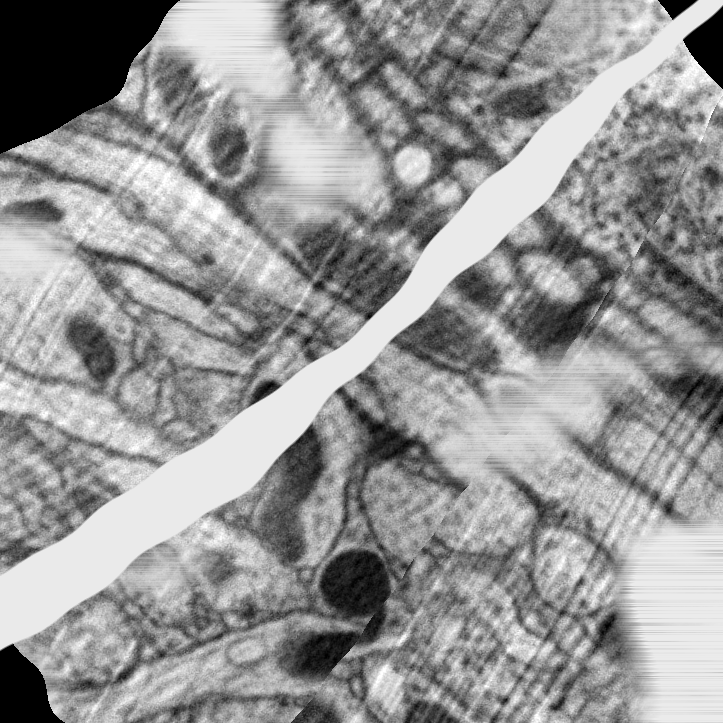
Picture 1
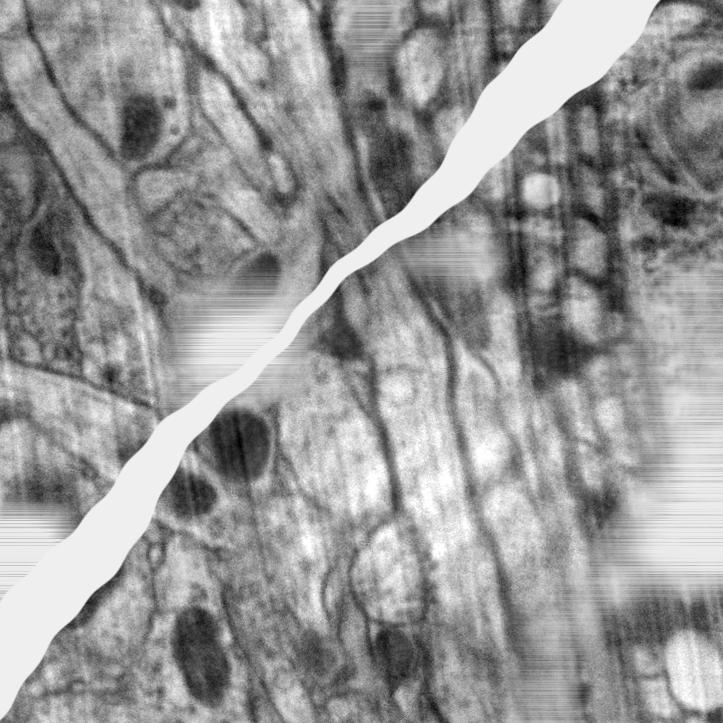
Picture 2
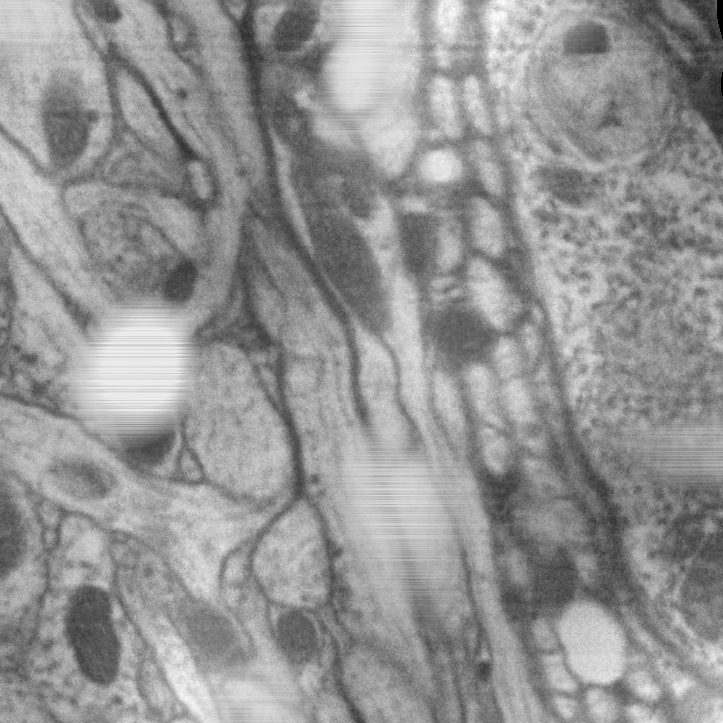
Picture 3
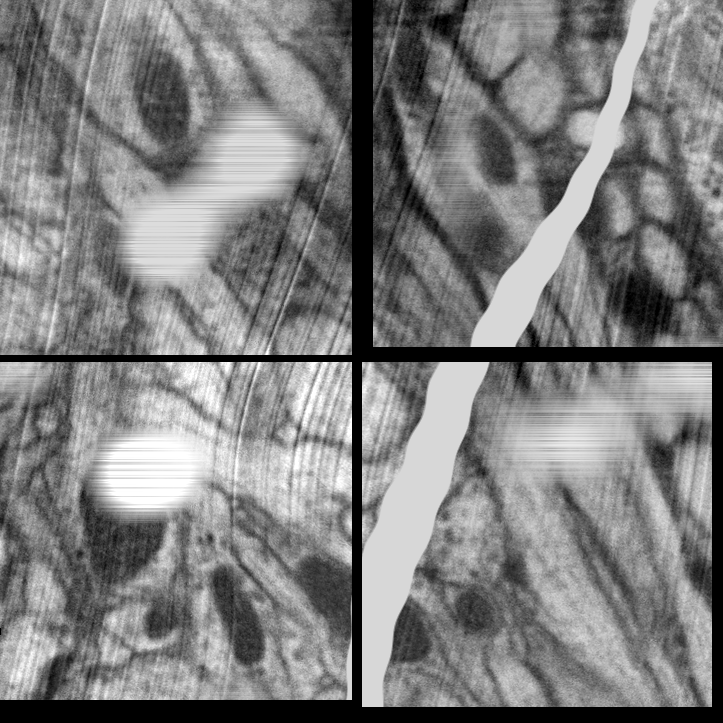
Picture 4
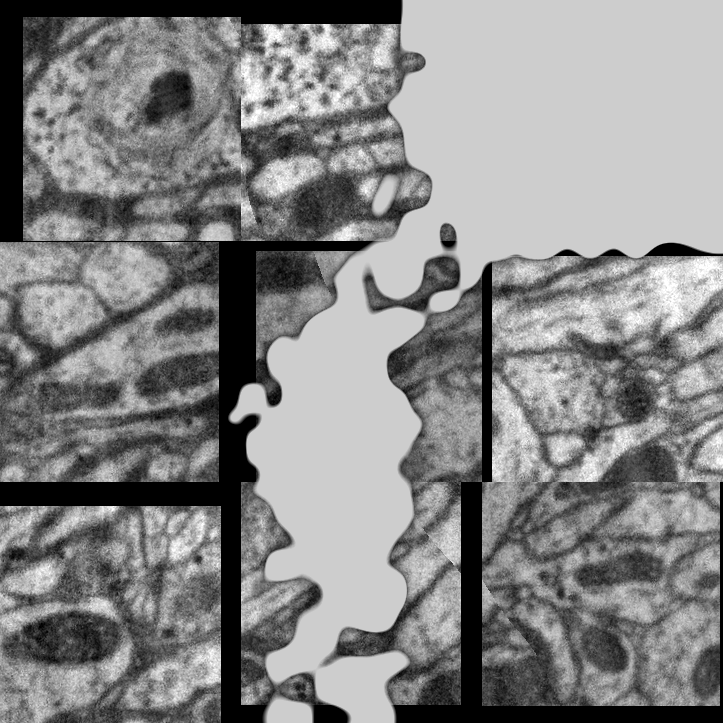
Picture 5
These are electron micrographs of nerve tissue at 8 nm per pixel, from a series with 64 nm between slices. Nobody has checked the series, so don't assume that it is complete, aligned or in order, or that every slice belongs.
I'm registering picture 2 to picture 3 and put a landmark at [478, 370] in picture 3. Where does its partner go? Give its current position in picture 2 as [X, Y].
[578, 387]

